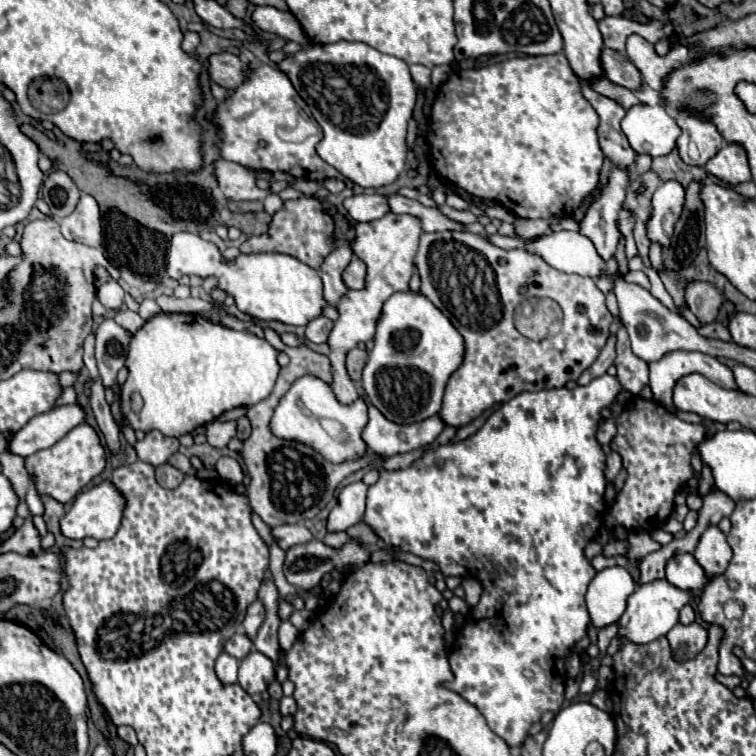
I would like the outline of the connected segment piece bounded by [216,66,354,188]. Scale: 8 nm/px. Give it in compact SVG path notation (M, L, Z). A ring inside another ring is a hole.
M250 66L250 74L246 82L234 90L224 104L216 110L216 122L222 130L222 156L230 162L238 162L250 170L282 170L294 178L306 180L326 180L338 178L344 180L348 188L354 184L346 180L334 166L328 166L318 154L316 144L322 140L322 134L308 136L302 142L295 142L284 130L294 130L298 126L298 118L304 116L304 110L296 102L298 94L288 82L288 76L272 66ZM266 142L266 146L260 146Z

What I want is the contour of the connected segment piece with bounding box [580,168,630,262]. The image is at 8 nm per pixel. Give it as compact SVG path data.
M612 168L608 186L594 198L584 220L580 222L582 234L594 242L604 262L614 258L616 244L620 240L620 230L616 228L616 220L618 220L618 210L622 210L622 202L626 198L626 186L630 182L628 178L630 174L626 170Z

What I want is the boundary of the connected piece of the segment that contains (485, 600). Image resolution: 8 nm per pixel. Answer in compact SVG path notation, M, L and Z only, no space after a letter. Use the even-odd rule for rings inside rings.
M604 374L596 380L592 380L588 386L576 386L574 390L554 388L554 390L540 390L540 392L522 392L516 398L512 398L510 402L502 404L474 436L454 442L454 444L442 444L442 446L430 448L408 468L402 468L402 470L380 468L378 482L368 488L368 502L366 502L366 512L364 512L362 522L368 524L386 542L388 548L412 552L412 554L420 556L422 560L430 560L440 568L440 572L444 576L464 576L464 570L468 566L468 570L474 570L470 574L482 584L480 602L474 608L470 608L466 622L464 622L460 634L456 636L456 642L454 642L454 648L450 654L450 668L454 672L454 680L448 682L446 686L450 690L454 690L456 694L460 694L466 702L474 704L486 718L488 726L508 746L522 746L524 740L528 738L532 722L538 722L540 716L548 710L558 712L562 708L562 704L566 702L566 698L564 698L566 658L570 654L570 648L588 634L588 628L592 624L586 602L584 602L584 594L588 590L590 580L596 576L596 570L590 564L590 560L584 556L584 548L592 540L592 536L598 536L598 532L602 528L602 520L606 516L604 492L606 492L606 484L608 484L608 480L604 476L606 454L596 440L596 430L598 430L598 422L602 418L602 414L600 414L602 408L612 404L620 390L622 390L620 382L614 376ZM438 460L442 460L444 464L438 466L436 464Z

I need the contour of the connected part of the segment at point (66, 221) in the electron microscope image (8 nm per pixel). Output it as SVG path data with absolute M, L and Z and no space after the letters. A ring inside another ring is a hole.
M82 194L76 210L60 220L60 228L64 238L82 242L86 246L100 246L104 242L100 208L98 202L88 194Z

